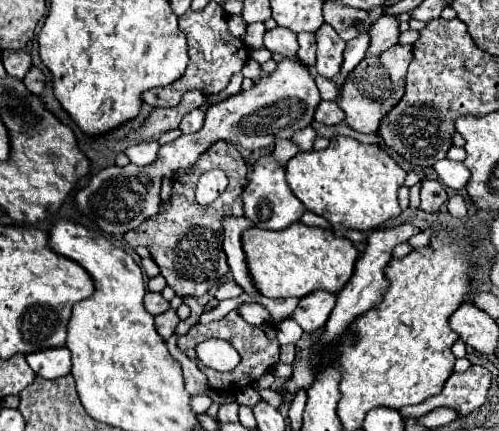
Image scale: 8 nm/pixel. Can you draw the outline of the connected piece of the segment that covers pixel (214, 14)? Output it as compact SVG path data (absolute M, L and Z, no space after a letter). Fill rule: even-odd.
M210 1L207 7L202 10L191 11L179 17L179 27L183 27L183 33L187 37L189 43L189 65L187 71L183 73L183 77L179 77L173 85L165 85L161 89L149 89L145 95L141 93L143 101L151 107L175 107L181 97L187 91L201 91L205 95L213 95L223 91L229 85L229 79L241 71L243 63L249 59L249 47L231 35L229 27L227 27L227 15L221 5Z

